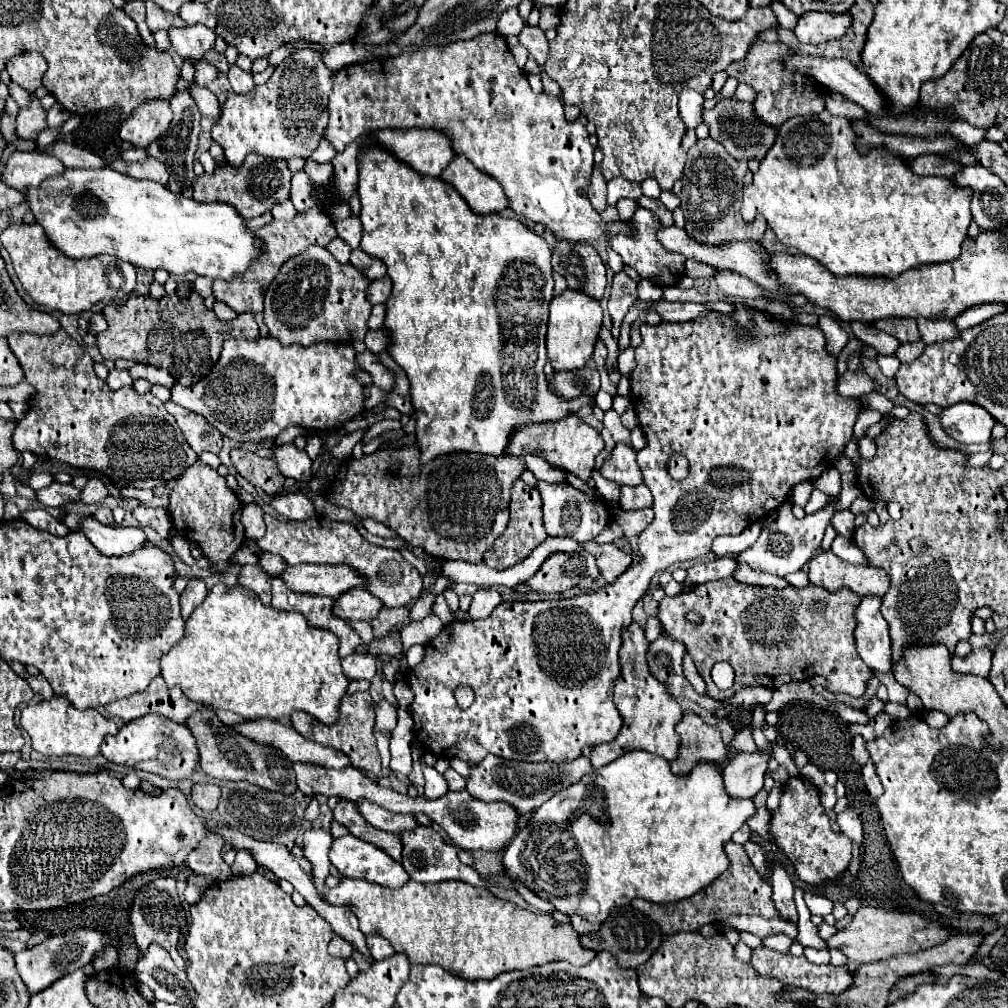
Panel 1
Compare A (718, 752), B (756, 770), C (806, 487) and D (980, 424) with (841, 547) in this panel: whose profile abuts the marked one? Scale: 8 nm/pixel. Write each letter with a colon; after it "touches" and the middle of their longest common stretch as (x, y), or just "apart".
A: apart
B: apart
C: apart
D: apart

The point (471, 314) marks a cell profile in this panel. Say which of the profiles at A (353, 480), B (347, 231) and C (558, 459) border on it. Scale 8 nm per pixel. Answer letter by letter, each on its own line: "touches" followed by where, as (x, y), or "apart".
A: touches (453, 452)
B: touches (362, 231)
C: touches (536, 423)

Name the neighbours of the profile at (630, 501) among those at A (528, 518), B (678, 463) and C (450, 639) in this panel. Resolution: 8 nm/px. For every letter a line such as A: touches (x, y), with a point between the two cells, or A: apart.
A: apart
B: apart
C: touches (650, 492)

